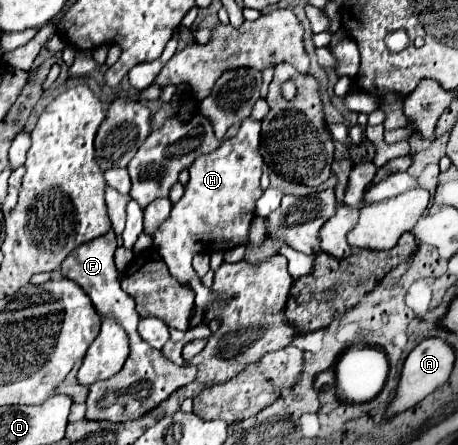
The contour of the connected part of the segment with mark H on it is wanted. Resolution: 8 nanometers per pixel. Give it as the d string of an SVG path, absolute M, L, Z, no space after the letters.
M247 117L241 121L237 135L225 139L215 151L195 159L195 163L189 167L189 185L185 187L183 197L173 205L169 219L165 219L163 227L159 227L159 231L153 235L153 243L167 263L169 273L195 293L195 307L203 313L207 313L211 307L223 307L227 301L211 287L201 283L191 265L191 257L195 253L211 255L213 251L227 251L245 241L249 223L255 217L255 201L263 195L259 185L263 169L259 133L261 123L253 117Z

